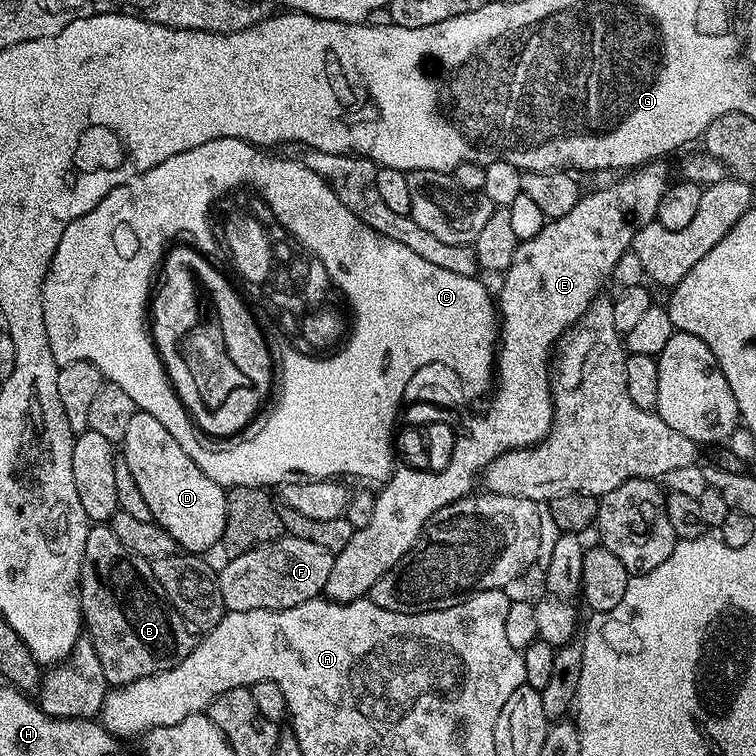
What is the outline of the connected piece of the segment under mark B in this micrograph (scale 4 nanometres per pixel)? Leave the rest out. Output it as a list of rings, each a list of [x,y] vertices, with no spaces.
[[[104,522],[93,523],[86,534],[86,550],[80,567],[80,615],[87,639],[92,641],[98,662],[102,662],[102,674],[109,686],[129,684],[143,676],[178,666],[197,642],[193,629],[162,594],[162,586],[158,586],[154,579],[151,563],[126,550],[126,546],[118,542],[118,534],[114,534],[112,527]]]

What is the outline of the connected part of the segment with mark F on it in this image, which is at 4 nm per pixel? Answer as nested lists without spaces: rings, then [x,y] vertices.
[[[285,534],[246,554],[231,557],[227,562],[229,564],[218,572],[222,602],[227,611],[281,612],[283,608],[293,608],[307,600],[315,600],[323,593],[326,578],[330,578],[330,566],[334,566],[334,554],[314,542],[305,542],[303,538]]]

